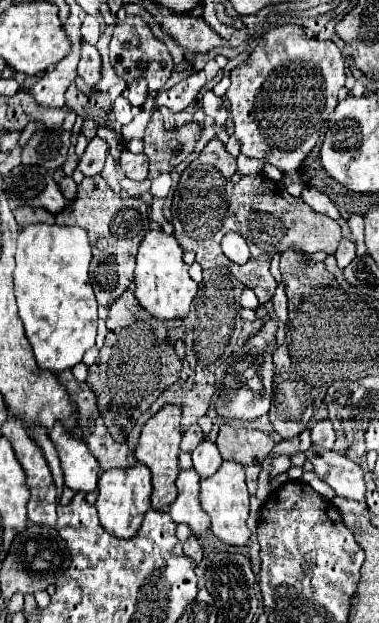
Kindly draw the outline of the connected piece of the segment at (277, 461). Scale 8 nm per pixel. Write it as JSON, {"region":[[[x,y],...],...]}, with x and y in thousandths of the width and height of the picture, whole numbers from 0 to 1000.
{"region":[[[723,730],[712,740],[718,753],[712,753],[712,772],[723,772],[734,762],[744,762],[749,756],[760,756],[765,750],[765,734],[760,730]]]}

